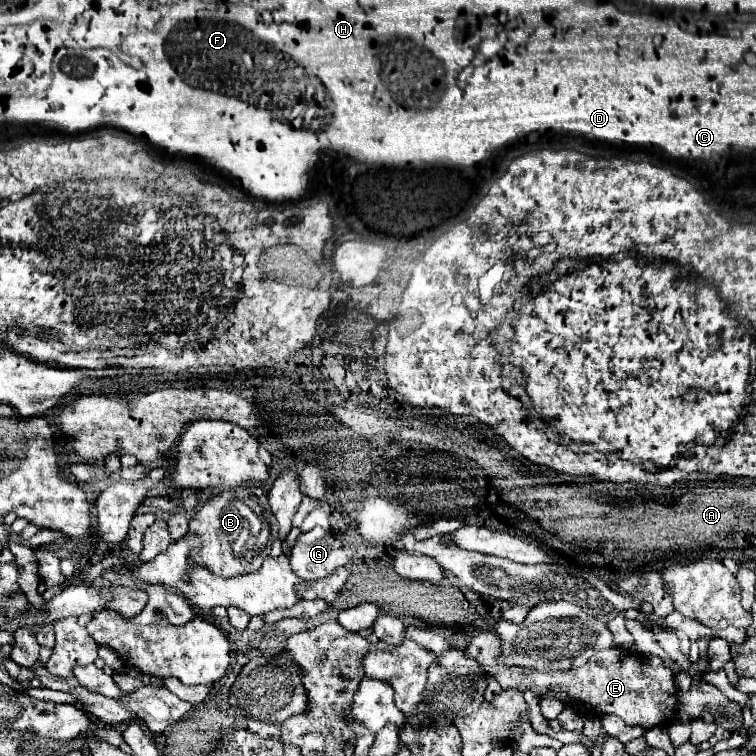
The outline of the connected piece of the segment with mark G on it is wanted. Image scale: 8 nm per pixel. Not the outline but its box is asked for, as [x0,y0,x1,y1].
[290,527,346,581]

